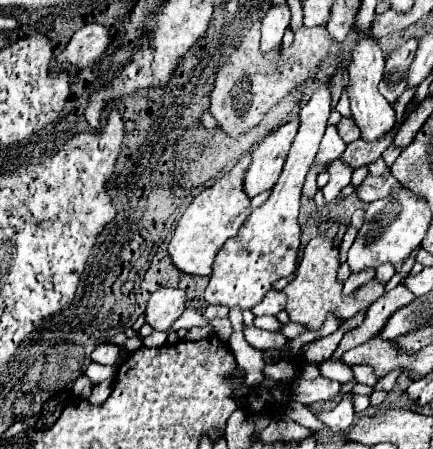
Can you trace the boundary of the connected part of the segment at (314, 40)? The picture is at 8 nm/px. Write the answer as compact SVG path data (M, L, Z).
M254 24L244 34L244 40L236 48L236 52L230 56L228 64L222 66L222 70L216 76L216 86L210 94L212 106L210 114L218 122L218 126L228 134L228 136L242 136L250 132L254 126L260 124L264 114L276 106L286 94L292 90L300 88L310 80L314 70L322 64L322 60L330 54L332 46L348 48L352 50L358 42L359 33L352 29L344 42L336 42L326 26L314 26L314 28L300 28L294 34L294 44L286 50L272 50L270 54L260 54L260 24Z

